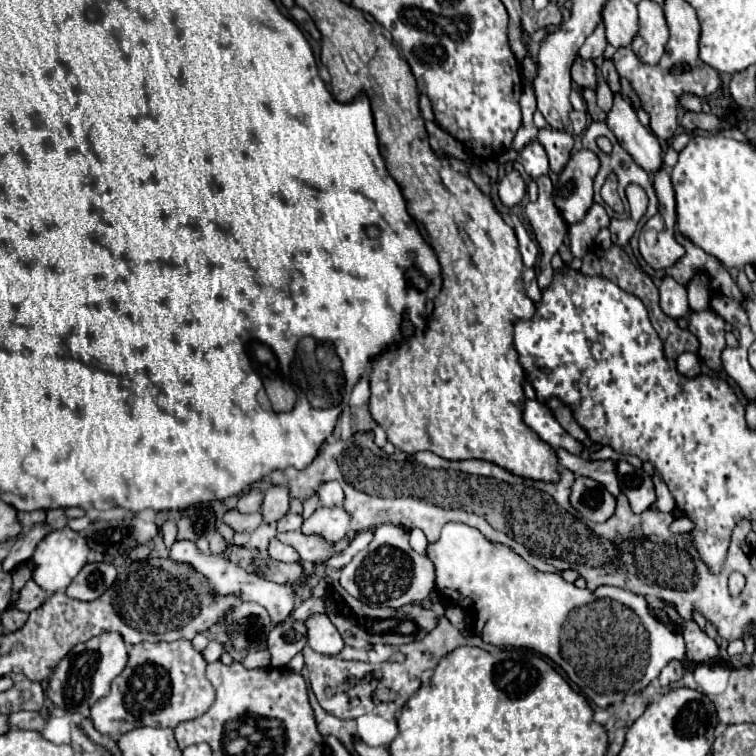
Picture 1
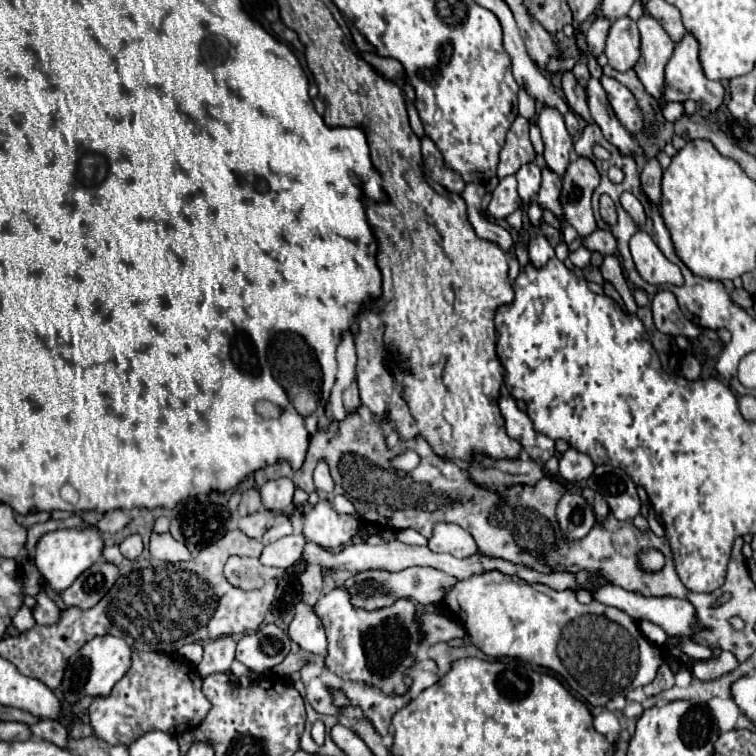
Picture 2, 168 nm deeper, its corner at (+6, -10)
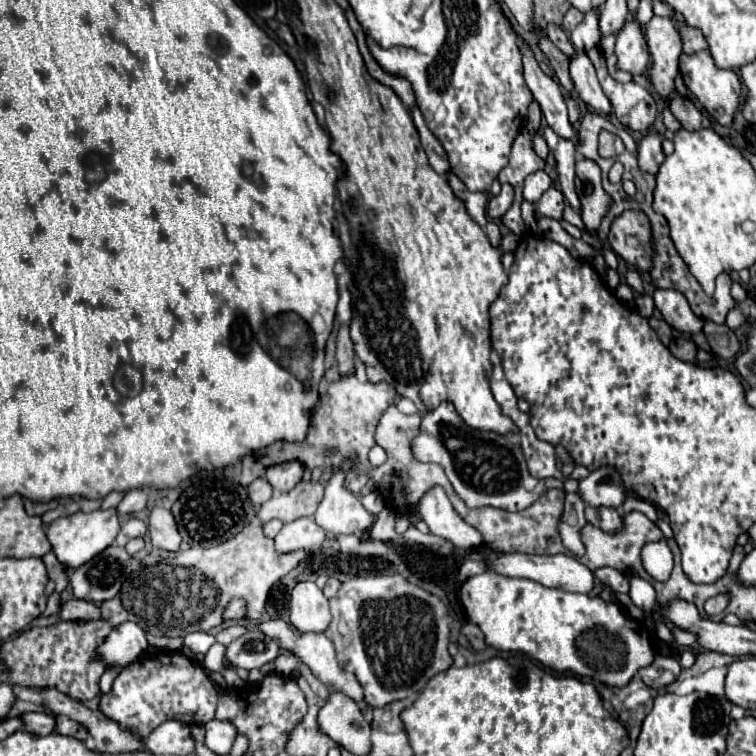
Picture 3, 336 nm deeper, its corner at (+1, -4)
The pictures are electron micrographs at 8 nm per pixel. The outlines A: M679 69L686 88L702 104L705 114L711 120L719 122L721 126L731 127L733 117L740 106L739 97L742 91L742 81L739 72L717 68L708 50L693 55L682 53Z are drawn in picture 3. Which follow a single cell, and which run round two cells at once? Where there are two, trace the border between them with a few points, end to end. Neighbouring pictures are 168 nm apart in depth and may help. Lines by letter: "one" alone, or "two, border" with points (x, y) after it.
A: one

